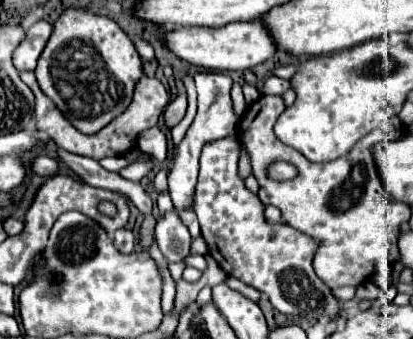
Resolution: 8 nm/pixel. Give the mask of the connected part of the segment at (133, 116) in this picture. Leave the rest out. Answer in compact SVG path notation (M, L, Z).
M23 71L21 79L35 91L35 119L37 119L37 129L45 131L61 149L75 153L75 155L85 155L85 157L93 157L93 159L103 159L103 157L111 157L111 155L125 155L127 151L131 151L135 147L135 139L139 137L139 133L143 129L149 129L153 125L157 125L161 113L165 111L165 105L169 103L169 93L165 89L165 85L159 79L151 79L151 77L141 77L135 85L135 93L133 93L133 101L131 105L119 115L115 117L109 125L103 127L103 131L97 131L93 135L85 135L81 131L77 131L67 119L65 115L55 107L55 103L39 89L39 83L35 79L35 71Z

